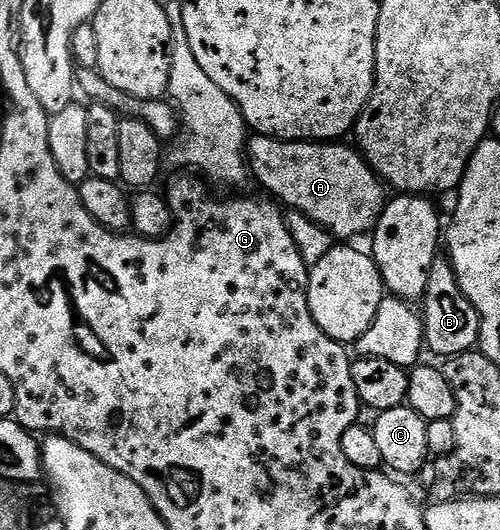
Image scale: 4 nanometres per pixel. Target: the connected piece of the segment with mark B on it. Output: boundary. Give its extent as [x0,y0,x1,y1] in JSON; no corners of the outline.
[423,256,480,359]

